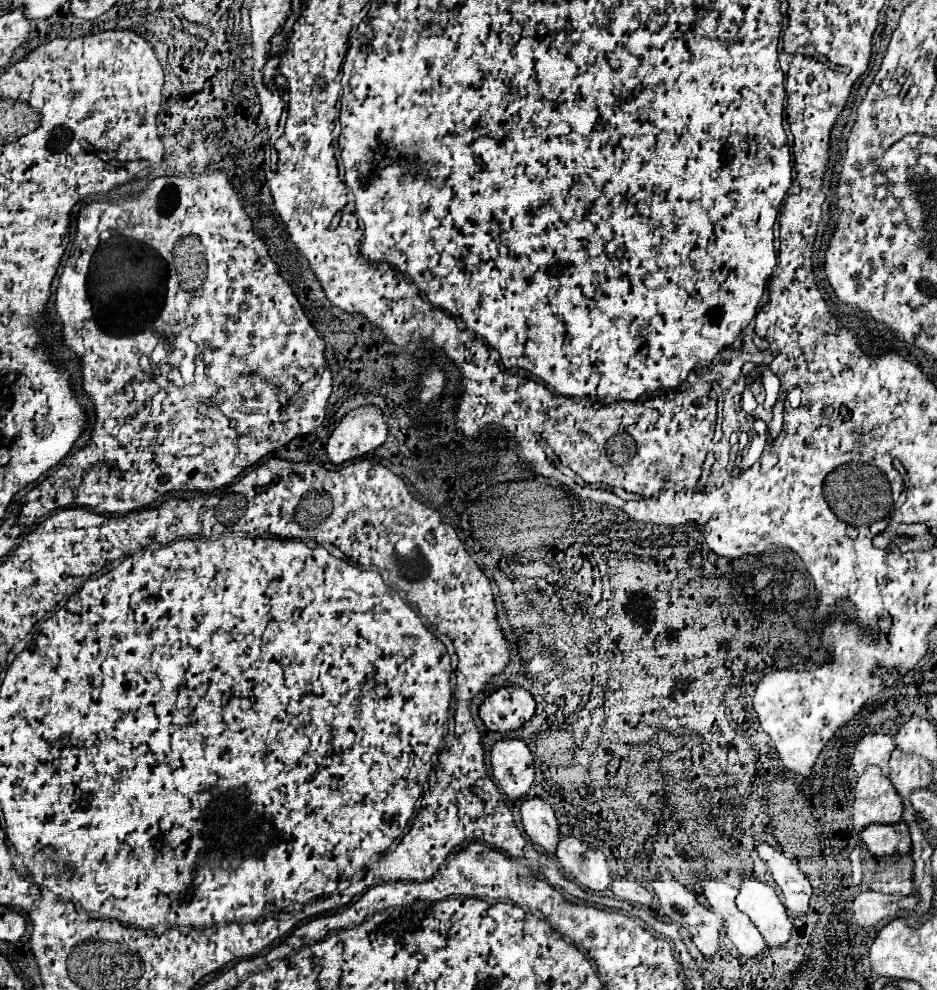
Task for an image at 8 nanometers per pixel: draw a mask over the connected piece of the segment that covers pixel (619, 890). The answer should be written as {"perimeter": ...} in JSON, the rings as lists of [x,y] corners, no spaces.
{"perimeter":[[[615,878],[611,882],[611,890],[617,898],[627,900],[627,902],[645,904],[645,906],[649,906],[653,902],[653,894],[645,886],[637,884],[637,882],[631,882],[631,880],[625,880],[625,878]]]}

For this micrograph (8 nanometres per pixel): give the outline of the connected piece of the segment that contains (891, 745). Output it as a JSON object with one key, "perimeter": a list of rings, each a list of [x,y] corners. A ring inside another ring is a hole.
{"perimeter":[[[866,734],[859,740],[855,754],[853,754],[853,768],[857,768],[857,774],[865,772],[865,766],[877,766],[885,774],[889,774],[889,758],[895,750],[895,740],[889,734]]]}

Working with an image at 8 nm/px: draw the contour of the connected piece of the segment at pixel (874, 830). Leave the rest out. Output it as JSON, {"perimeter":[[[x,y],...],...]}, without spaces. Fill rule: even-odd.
{"perimeter":[[[905,822],[871,824],[861,832],[861,840],[873,856],[901,856],[911,852],[911,838]]]}

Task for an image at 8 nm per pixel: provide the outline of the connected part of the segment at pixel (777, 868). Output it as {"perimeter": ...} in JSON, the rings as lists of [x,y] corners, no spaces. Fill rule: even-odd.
{"perimeter":[[[757,842],[757,852],[771,868],[771,876],[783,892],[785,908],[793,906],[797,908],[797,914],[805,914],[809,910],[809,900],[813,896],[813,888],[807,876],[795,866],[793,860],[785,858],[781,852],[777,852],[765,842]]]}

